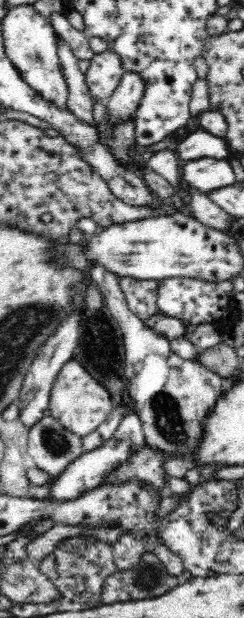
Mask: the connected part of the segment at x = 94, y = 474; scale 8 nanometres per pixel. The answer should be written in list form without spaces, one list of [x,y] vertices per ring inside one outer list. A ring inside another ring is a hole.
[[[131,411],[119,423],[117,431],[113,434],[109,442],[105,442],[101,448],[84,453],[81,457],[74,459],[67,468],[65,468],[51,484],[49,501],[71,501],[89,493],[91,489],[101,485],[103,478],[116,467],[119,467],[129,456],[135,453],[135,449],[143,447],[146,444],[144,429],[139,416]]]

